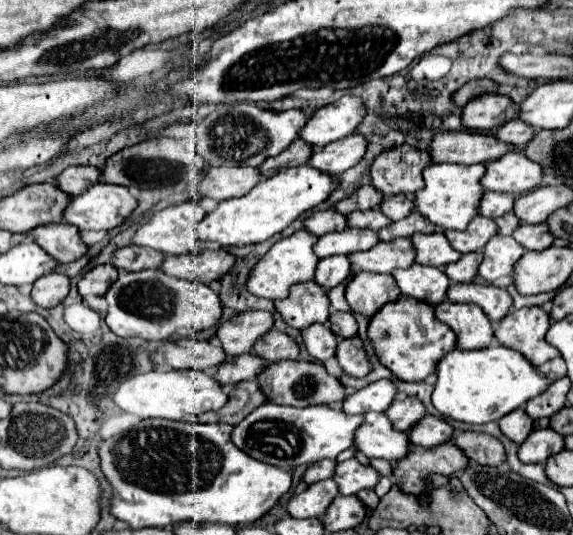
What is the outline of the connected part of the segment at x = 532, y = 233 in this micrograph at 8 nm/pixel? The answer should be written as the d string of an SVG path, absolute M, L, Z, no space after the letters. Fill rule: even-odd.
M522 224L512 234L516 242L520 242L526 250L546 250L554 242L554 234L548 230L548 224Z

